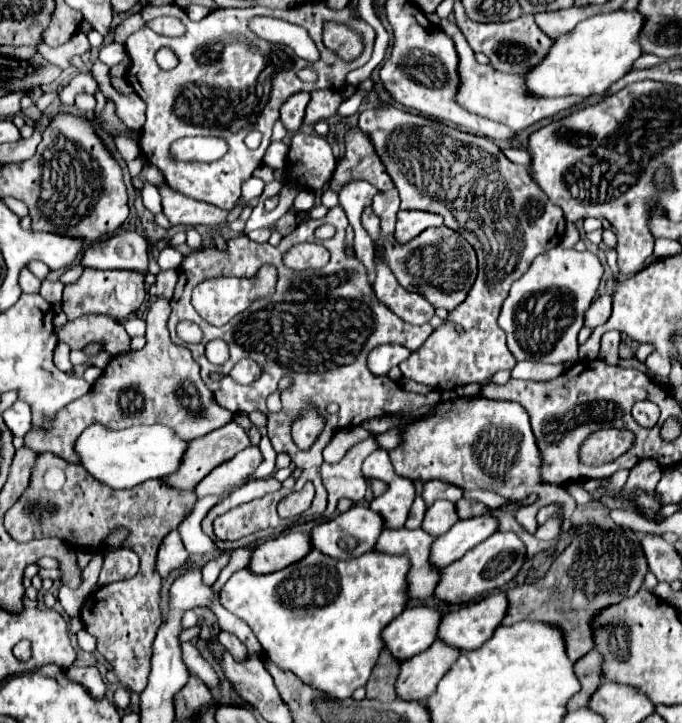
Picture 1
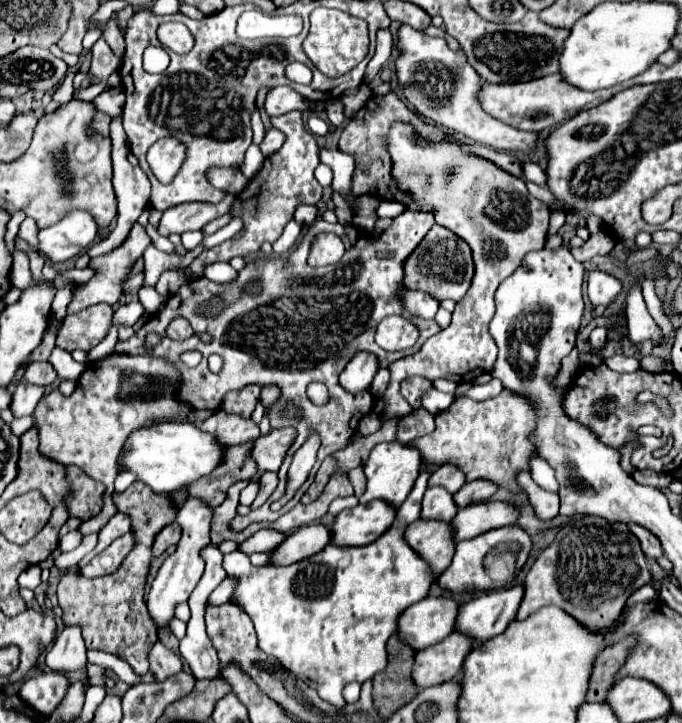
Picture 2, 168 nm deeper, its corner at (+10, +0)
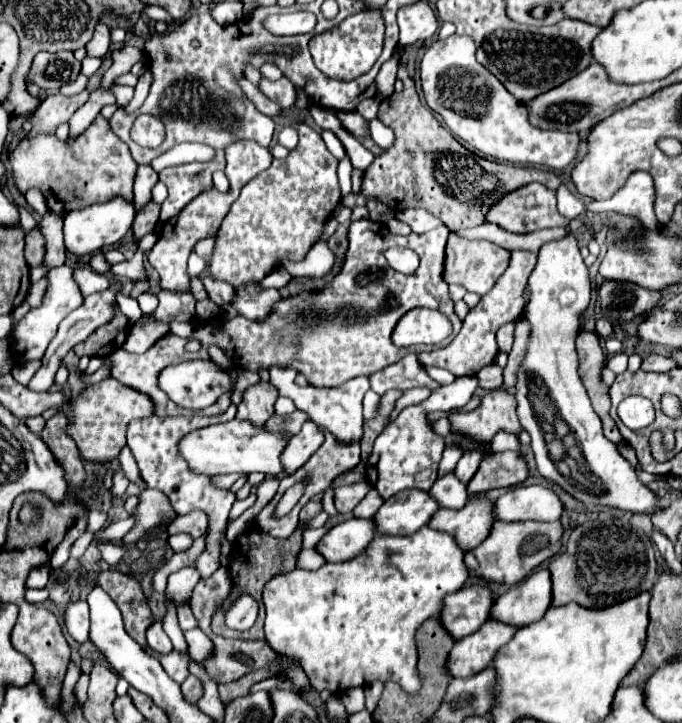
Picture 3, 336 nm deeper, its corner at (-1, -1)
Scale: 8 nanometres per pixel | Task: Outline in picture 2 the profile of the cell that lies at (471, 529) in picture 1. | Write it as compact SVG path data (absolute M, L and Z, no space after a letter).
M477 502L457 512L451 520L451 536L453 542L459 544L461 540L471 540L493 528L515 524L515 518L517 510L507 502Z

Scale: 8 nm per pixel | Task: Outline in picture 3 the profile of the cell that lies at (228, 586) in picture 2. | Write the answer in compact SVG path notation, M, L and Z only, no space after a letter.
M304 549L298 557L298 565L302 569L320 569L326 563L324 557L320 557L320 553L316 553L316 549Z

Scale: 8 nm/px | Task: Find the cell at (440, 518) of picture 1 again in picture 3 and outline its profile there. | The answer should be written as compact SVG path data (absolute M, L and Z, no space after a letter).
M454 471L442 475L430 489L432 497L436 497L436 501L440 503L440 507L448 507L448 509L462 509L468 501L468 493L466 493L466 485L454 475Z

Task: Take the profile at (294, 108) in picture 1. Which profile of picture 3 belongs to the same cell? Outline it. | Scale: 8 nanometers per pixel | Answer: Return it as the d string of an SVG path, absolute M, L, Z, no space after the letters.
M262 77L260 83L258 83L258 87L260 87L260 91L268 99L272 99L274 103L278 103L282 109L292 109L294 107L296 91L294 91L294 85L286 77L282 77L278 81L268 81L268 79Z

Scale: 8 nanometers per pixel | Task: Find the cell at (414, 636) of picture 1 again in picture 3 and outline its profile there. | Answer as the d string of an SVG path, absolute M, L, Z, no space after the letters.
M470 585L444 599L440 619L452 637L466 637L478 631L488 619L494 605L494 593L488 585Z

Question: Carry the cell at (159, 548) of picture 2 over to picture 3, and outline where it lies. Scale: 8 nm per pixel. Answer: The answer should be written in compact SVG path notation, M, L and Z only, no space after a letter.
M192 511L192 513L186 513L186 515L180 515L176 517L170 527L168 527L168 533L170 535L176 535L176 533L190 533L194 539L200 537L202 533L206 533L208 529L208 515L204 511Z

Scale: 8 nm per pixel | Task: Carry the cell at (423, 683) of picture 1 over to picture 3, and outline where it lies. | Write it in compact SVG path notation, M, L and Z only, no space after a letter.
M490 619L476 633L460 639L450 657L448 657L448 673L452 677L470 677L486 669L500 647L504 647L516 633L514 625L506 625L502 621Z

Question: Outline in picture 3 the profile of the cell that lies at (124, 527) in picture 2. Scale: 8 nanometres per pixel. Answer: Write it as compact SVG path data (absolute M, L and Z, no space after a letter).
M144 489L140 493L140 505L138 505L134 517L136 517L136 525L124 537L126 543L136 543L144 535L146 529L156 527L162 521L174 521L178 515L172 509L168 497L164 497L164 493L160 493L156 489Z

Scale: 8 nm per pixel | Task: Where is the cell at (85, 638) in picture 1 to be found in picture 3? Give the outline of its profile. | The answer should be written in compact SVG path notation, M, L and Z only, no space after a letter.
M154 621L154 623L148 627L148 631L146 631L146 641L148 641L148 645L150 645L154 651L158 651L158 653L170 653L170 651L172 651L172 643L170 643L168 635L164 633L160 621Z

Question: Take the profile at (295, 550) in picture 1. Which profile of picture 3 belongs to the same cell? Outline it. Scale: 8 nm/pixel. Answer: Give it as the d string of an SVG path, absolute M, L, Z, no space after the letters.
M348 519L330 529L330 533L320 541L318 551L326 561L348 561L364 553L370 541L378 535L376 523L372 519Z

